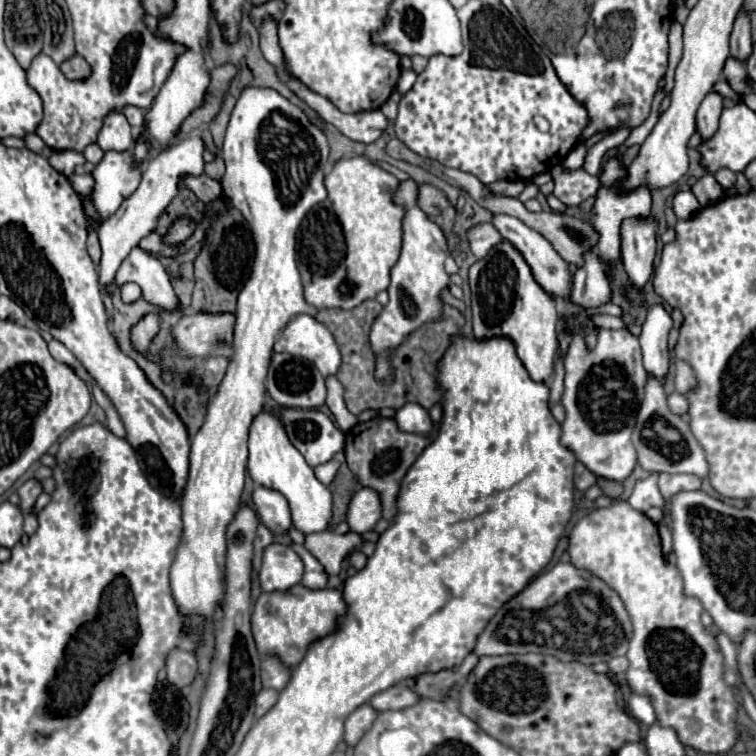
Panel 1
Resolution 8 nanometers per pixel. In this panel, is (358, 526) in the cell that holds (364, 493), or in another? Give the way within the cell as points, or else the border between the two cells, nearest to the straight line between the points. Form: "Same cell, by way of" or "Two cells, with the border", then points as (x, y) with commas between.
Same cell, by way of (355, 510)

